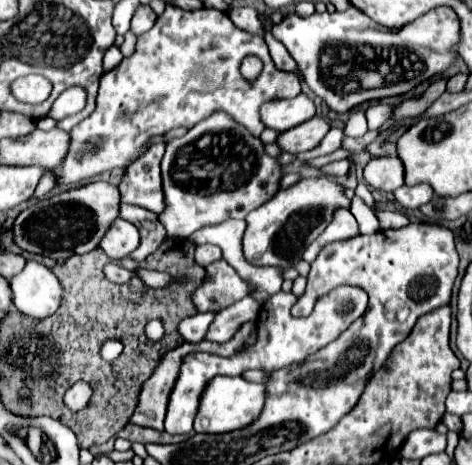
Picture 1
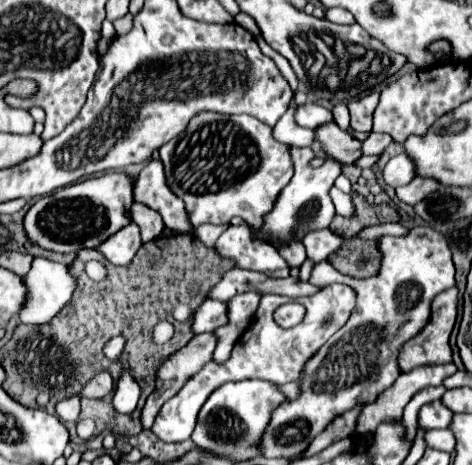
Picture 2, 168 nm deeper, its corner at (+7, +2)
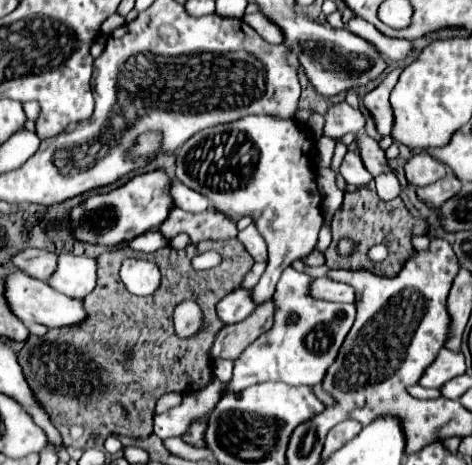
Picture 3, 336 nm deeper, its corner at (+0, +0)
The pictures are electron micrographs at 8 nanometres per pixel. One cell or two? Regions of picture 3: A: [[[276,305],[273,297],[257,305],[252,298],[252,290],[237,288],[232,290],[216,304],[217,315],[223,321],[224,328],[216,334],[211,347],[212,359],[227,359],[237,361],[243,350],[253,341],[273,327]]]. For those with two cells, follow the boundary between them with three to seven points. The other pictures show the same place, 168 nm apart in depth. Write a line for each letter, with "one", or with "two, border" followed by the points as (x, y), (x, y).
A: two, border (258, 305), (241, 321), (224, 325)

